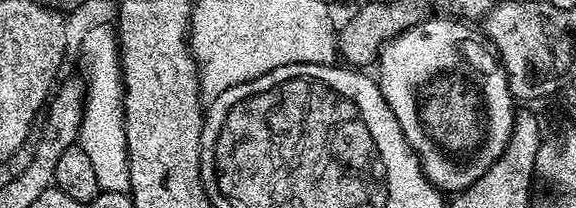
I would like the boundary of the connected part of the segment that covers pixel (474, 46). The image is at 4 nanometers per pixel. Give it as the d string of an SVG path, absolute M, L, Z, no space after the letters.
M429 16L388 42L377 59L377 81L405 140L419 157L424 176L440 192L458 192L485 176L505 152L513 132L517 99L511 94L507 72L494 49L478 33L475 35L466 21L446 17Z

